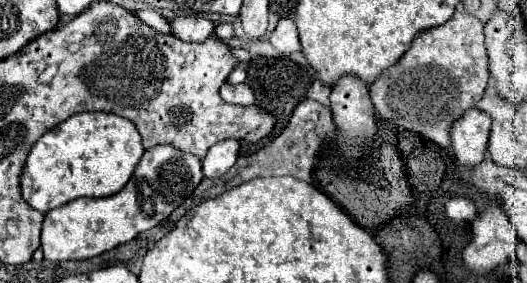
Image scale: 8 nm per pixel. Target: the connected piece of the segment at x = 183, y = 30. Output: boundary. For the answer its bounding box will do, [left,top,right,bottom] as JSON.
[172,17,216,41]

